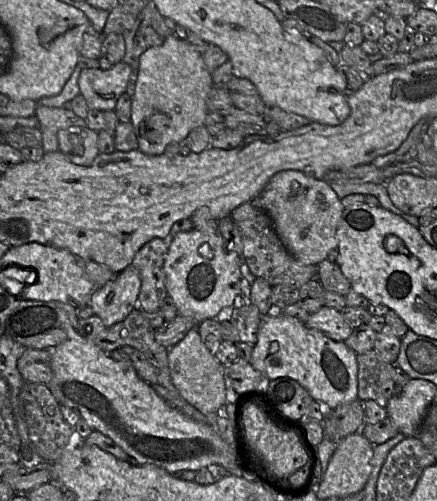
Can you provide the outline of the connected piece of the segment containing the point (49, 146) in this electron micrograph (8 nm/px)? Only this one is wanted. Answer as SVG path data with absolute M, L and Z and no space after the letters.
M37 106L35 115L42 135L42 149L45 153L59 151L57 133L70 126L87 127L86 120L65 107Z

